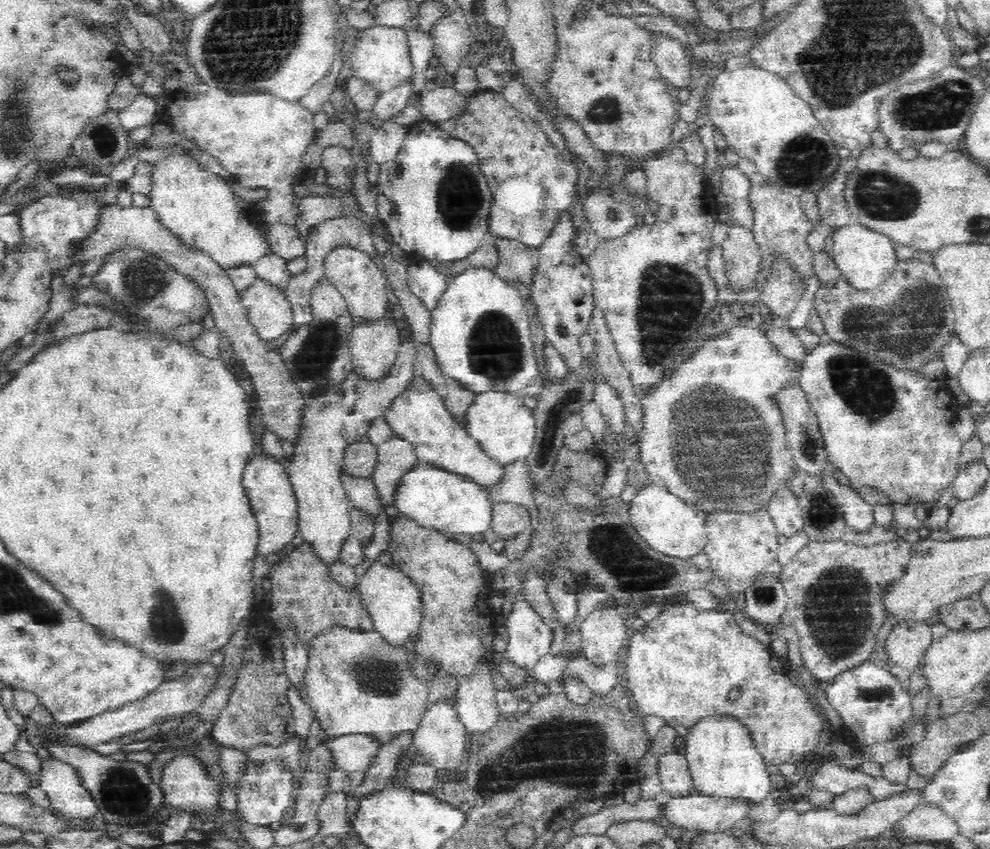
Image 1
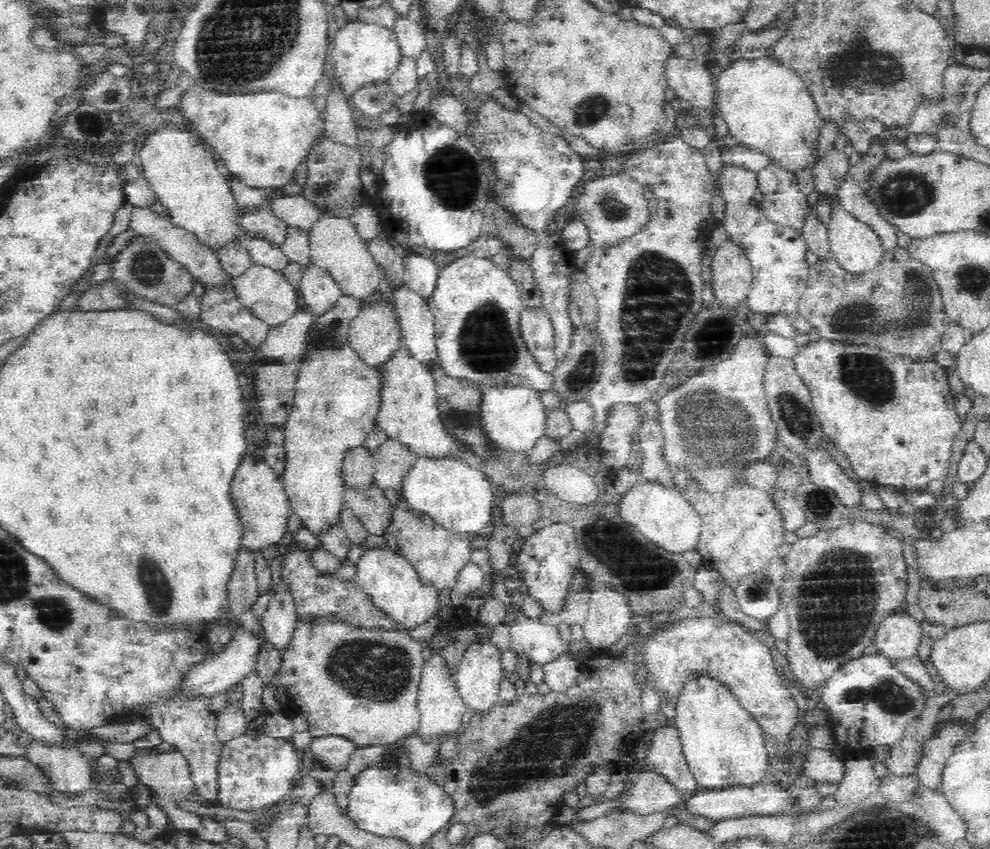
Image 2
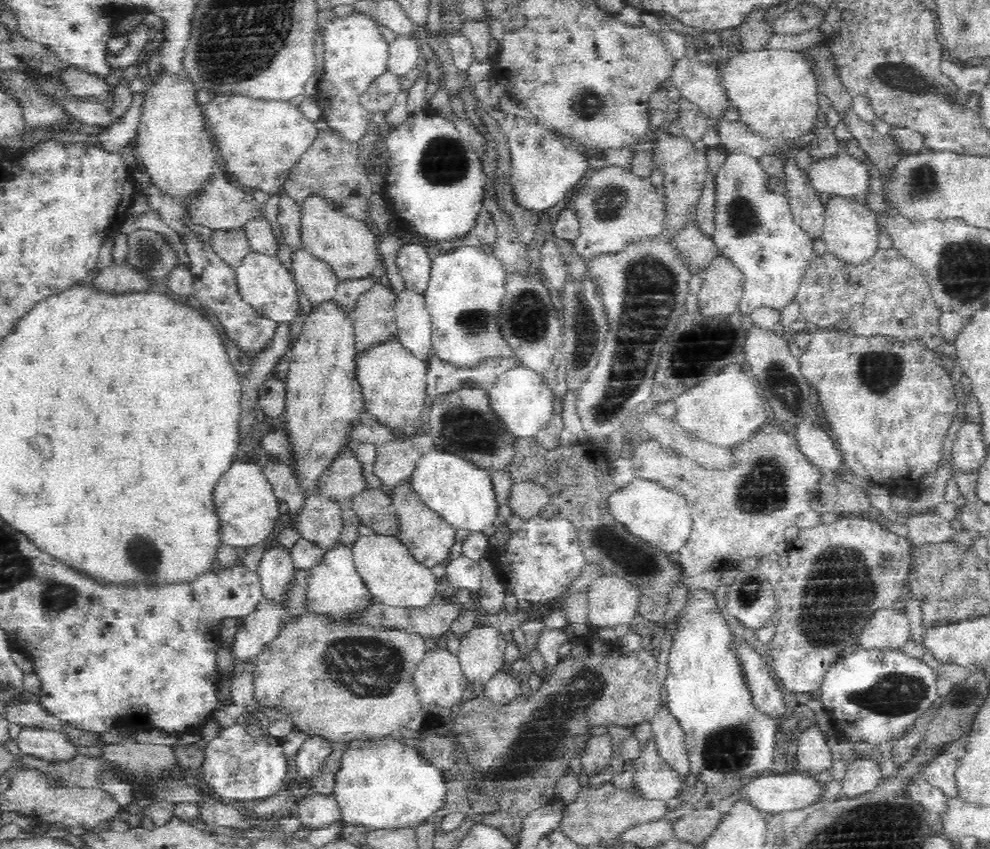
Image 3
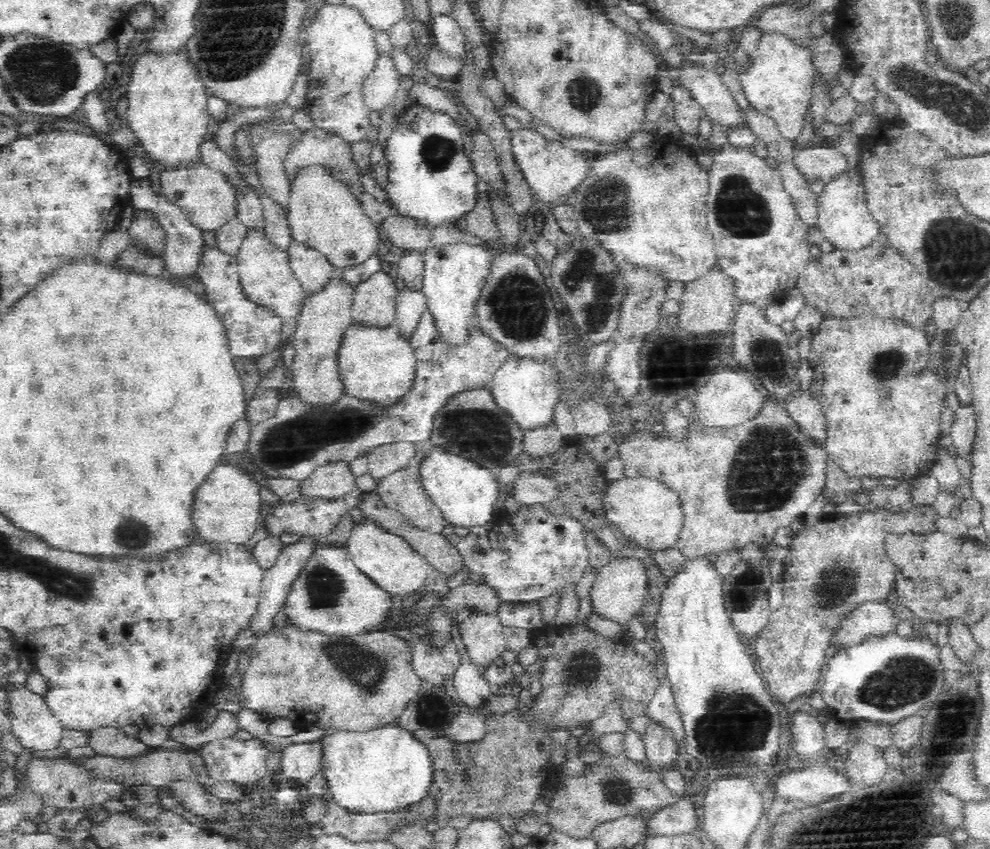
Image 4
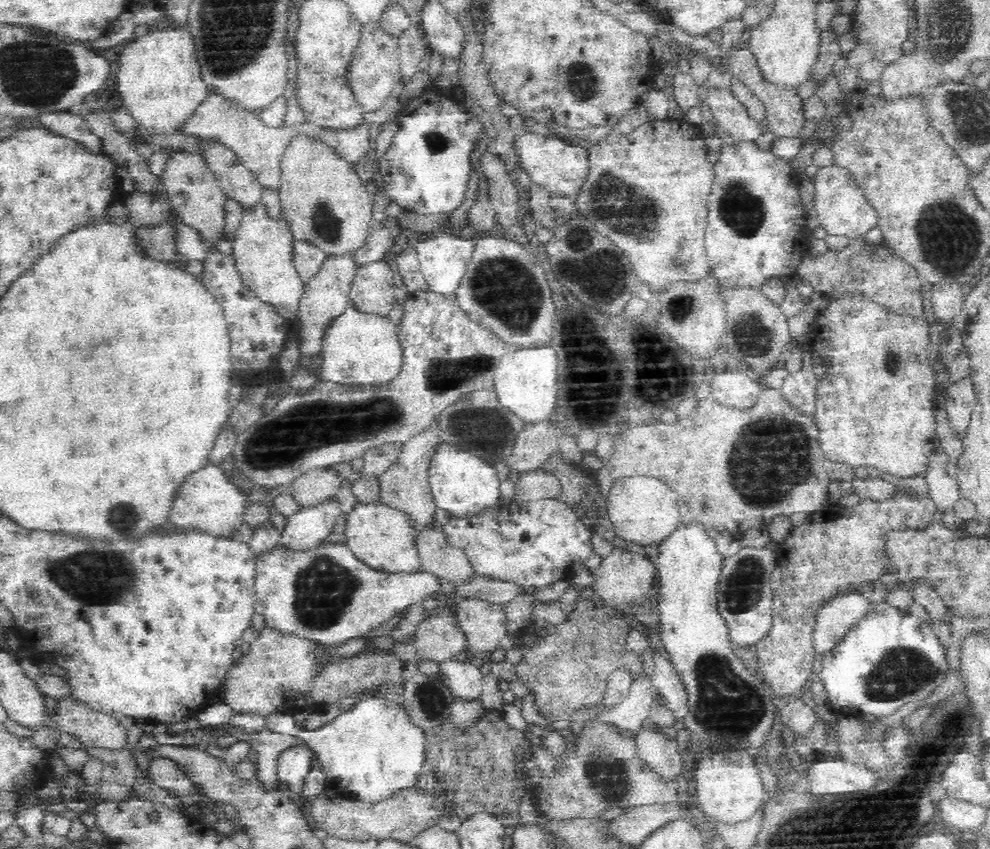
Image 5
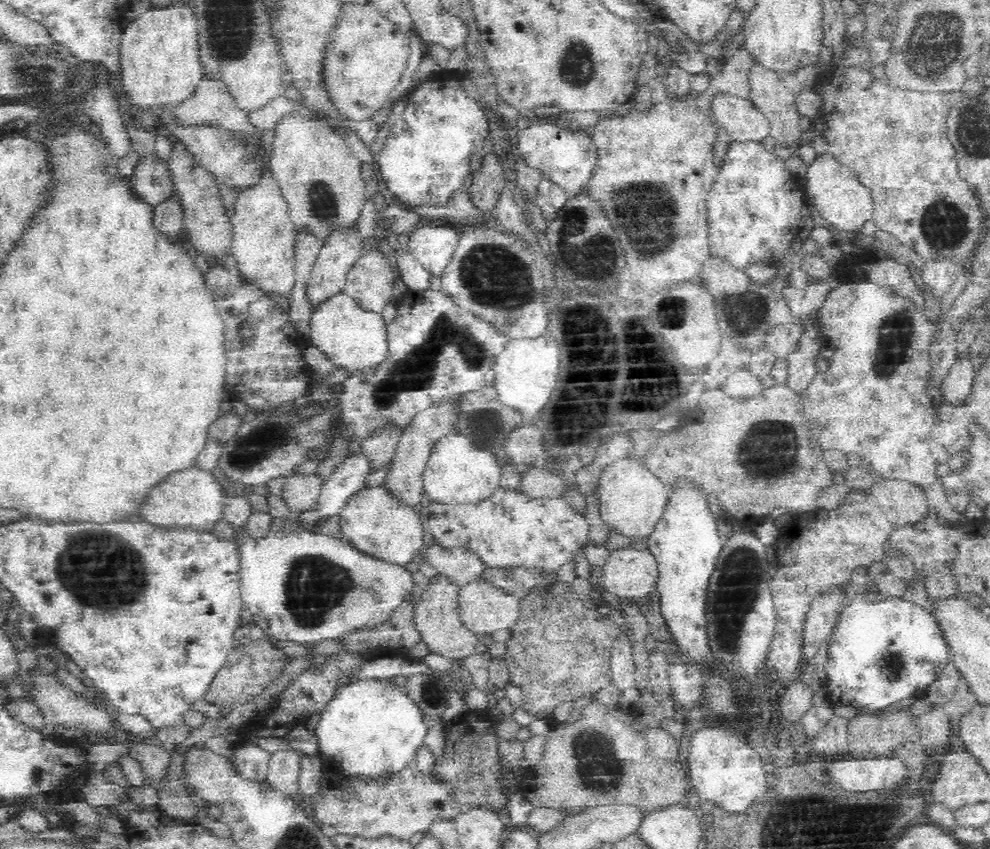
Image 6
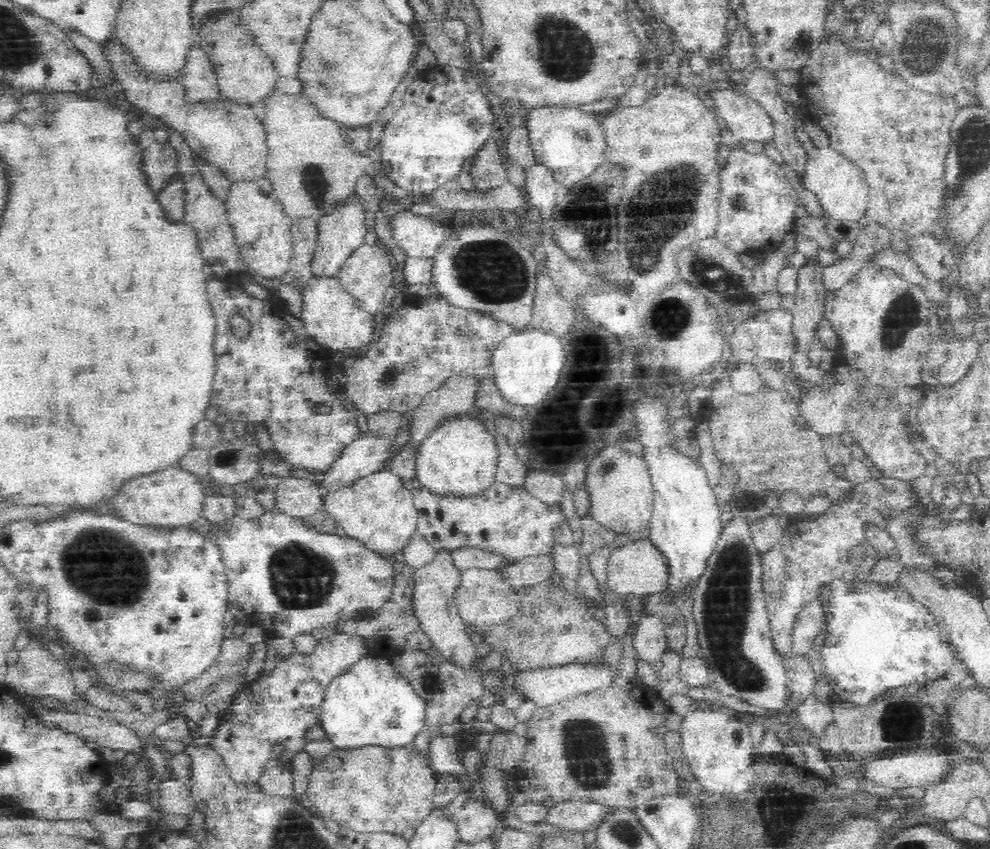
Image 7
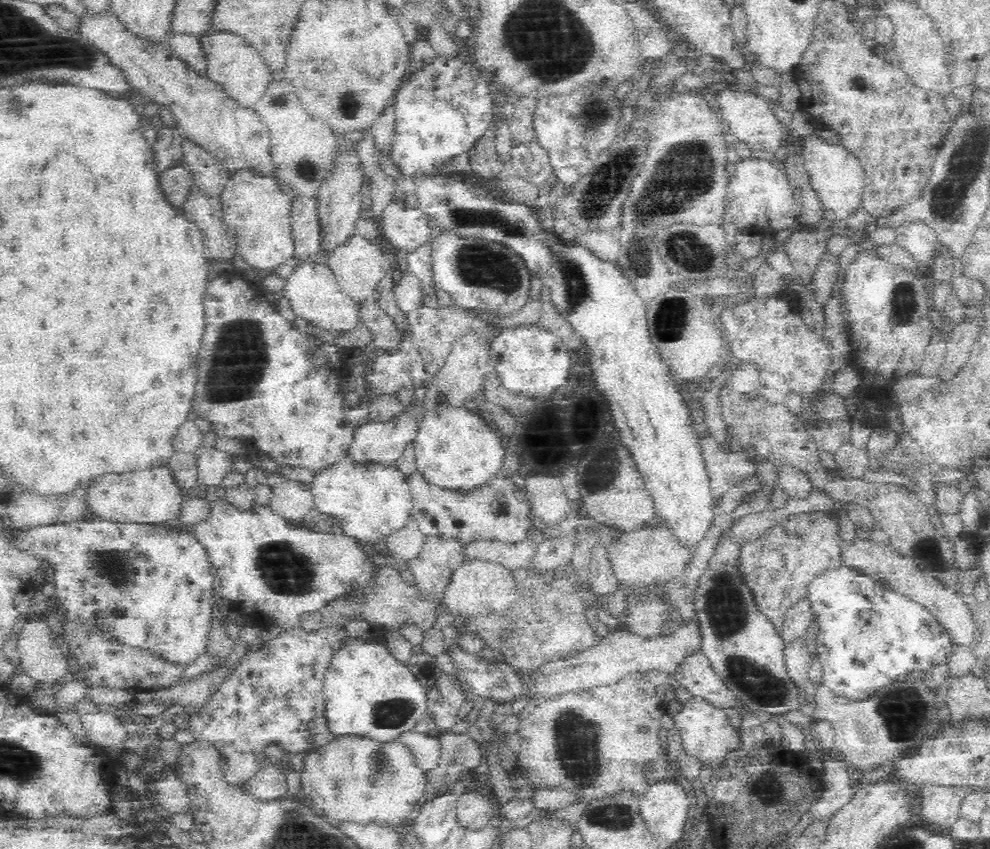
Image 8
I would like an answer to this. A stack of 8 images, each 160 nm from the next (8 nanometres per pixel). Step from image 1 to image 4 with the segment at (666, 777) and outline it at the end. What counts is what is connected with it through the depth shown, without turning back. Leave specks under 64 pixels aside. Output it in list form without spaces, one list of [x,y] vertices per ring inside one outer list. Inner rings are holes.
[[[670,681],[662,682],[656,687],[647,710],[650,718],[668,725],[674,731],[676,741],[681,746],[684,741],[685,728],[683,727],[680,711],[676,707],[676,699],[674,699],[674,691],[672,691]]]

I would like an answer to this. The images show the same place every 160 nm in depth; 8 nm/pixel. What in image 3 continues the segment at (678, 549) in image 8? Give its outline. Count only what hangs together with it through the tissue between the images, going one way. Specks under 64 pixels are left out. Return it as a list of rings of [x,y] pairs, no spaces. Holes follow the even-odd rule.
[[[602,575],[590,584],[587,624],[593,628],[614,628],[638,619],[642,591],[626,578]]]

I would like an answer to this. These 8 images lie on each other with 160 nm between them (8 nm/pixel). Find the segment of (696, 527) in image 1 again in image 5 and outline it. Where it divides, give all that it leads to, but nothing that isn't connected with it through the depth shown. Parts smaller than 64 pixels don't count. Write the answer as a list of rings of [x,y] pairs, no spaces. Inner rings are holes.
[[[623,476],[614,479],[607,497],[607,516],[613,526],[612,530],[620,539],[644,547],[660,544],[668,534],[672,534],[672,528],[681,522],[678,497],[672,496],[672,489],[667,484],[652,476]]]

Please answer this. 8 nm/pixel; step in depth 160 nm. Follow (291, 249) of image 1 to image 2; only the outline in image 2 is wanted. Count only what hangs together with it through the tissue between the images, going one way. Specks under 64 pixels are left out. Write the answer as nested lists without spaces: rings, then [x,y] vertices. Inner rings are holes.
[[[267,204],[255,207],[237,206],[237,226],[243,230],[241,238],[250,240],[252,237],[262,237],[281,246],[285,239],[288,224],[280,220],[272,207]]]

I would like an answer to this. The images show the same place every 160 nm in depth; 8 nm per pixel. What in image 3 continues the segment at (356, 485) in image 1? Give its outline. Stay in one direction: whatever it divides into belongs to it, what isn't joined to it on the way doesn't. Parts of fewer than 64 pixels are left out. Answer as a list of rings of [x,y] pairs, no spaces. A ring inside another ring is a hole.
[[[365,488],[351,499],[349,506],[360,518],[361,525],[369,527],[376,534],[397,537],[401,532],[392,499],[380,489]]]

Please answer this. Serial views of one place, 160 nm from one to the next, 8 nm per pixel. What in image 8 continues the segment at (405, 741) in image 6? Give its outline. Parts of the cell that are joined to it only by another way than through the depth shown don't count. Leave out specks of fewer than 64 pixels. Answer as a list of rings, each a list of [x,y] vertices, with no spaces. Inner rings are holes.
[[[354,628],[325,670],[324,715],[335,736],[358,735],[391,741],[403,732],[425,727],[430,715],[427,689],[404,662],[396,660],[384,642],[365,636],[365,628]]]

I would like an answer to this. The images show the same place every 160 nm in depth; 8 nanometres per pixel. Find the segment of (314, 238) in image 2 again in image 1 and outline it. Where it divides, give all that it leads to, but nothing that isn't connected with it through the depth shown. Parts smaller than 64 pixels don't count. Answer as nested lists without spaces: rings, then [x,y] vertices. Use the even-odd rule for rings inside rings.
[[[348,243],[336,245],[323,262],[325,277],[342,293],[348,310],[352,315],[363,319],[376,320],[386,315],[388,306],[386,288],[387,278],[366,252],[350,247]]]

